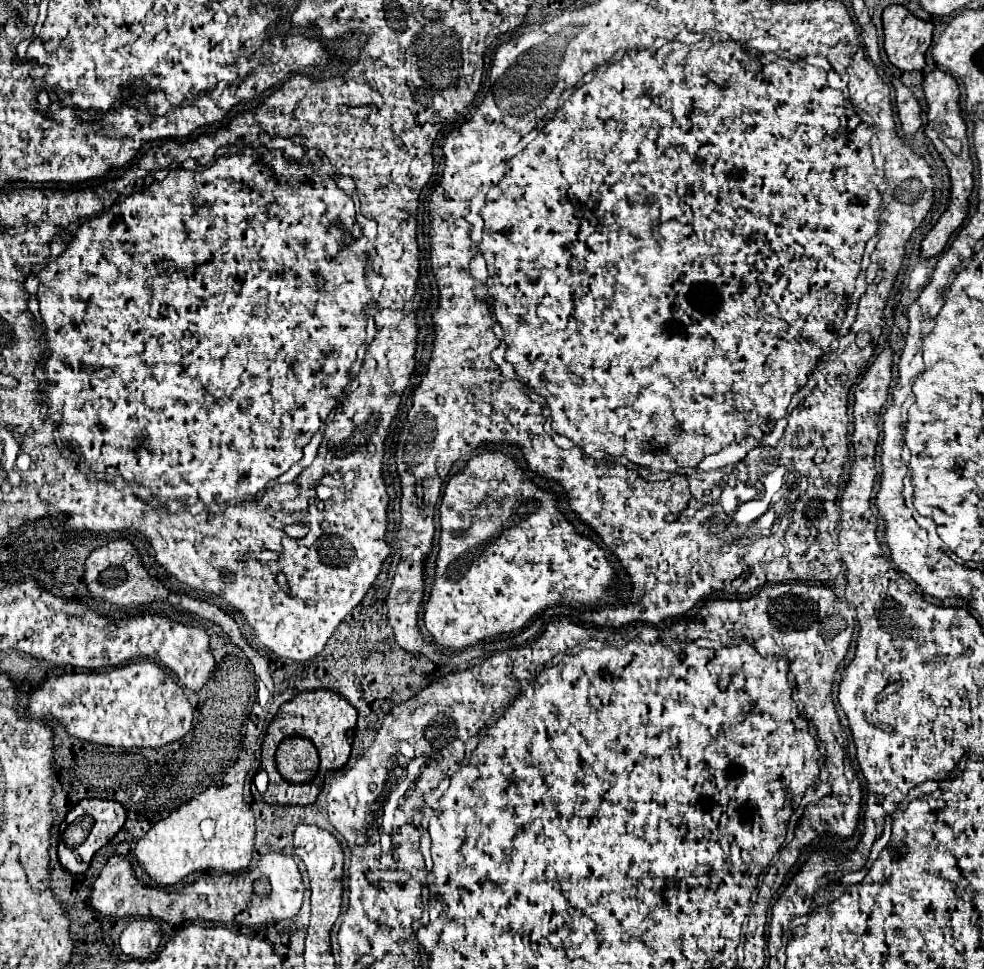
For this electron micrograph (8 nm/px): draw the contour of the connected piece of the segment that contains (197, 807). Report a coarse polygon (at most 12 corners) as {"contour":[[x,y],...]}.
{"contour":[[245,749],[225,777],[155,823],[135,861],[157,885],[245,871],[255,817]]}

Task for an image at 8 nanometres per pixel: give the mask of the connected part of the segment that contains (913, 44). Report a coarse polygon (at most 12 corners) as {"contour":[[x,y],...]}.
{"contour":[[903,5],[883,11],[885,53],[921,71],[933,23]]}

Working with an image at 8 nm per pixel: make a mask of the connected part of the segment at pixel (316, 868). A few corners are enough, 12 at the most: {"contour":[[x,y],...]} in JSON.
{"contour":[[317,825],[295,827],[311,883],[305,947],[325,949],[341,913],[343,849]]}

